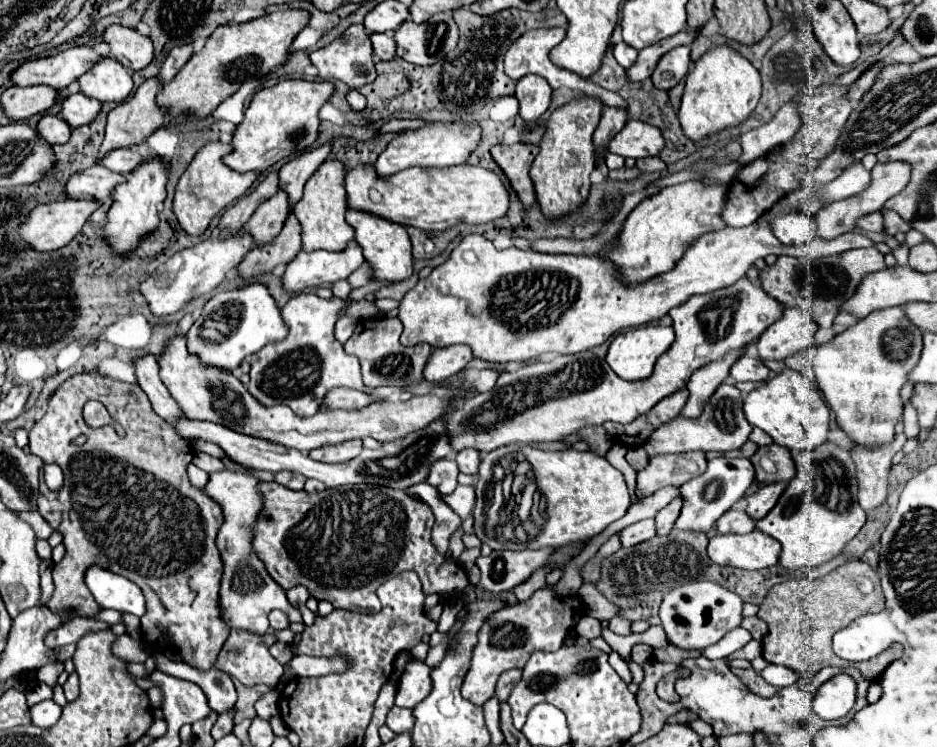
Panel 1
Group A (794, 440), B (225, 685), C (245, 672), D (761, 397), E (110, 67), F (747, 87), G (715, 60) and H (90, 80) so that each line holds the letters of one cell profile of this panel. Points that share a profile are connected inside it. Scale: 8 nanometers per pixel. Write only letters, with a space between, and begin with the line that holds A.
A D
B
C
E H
F G

